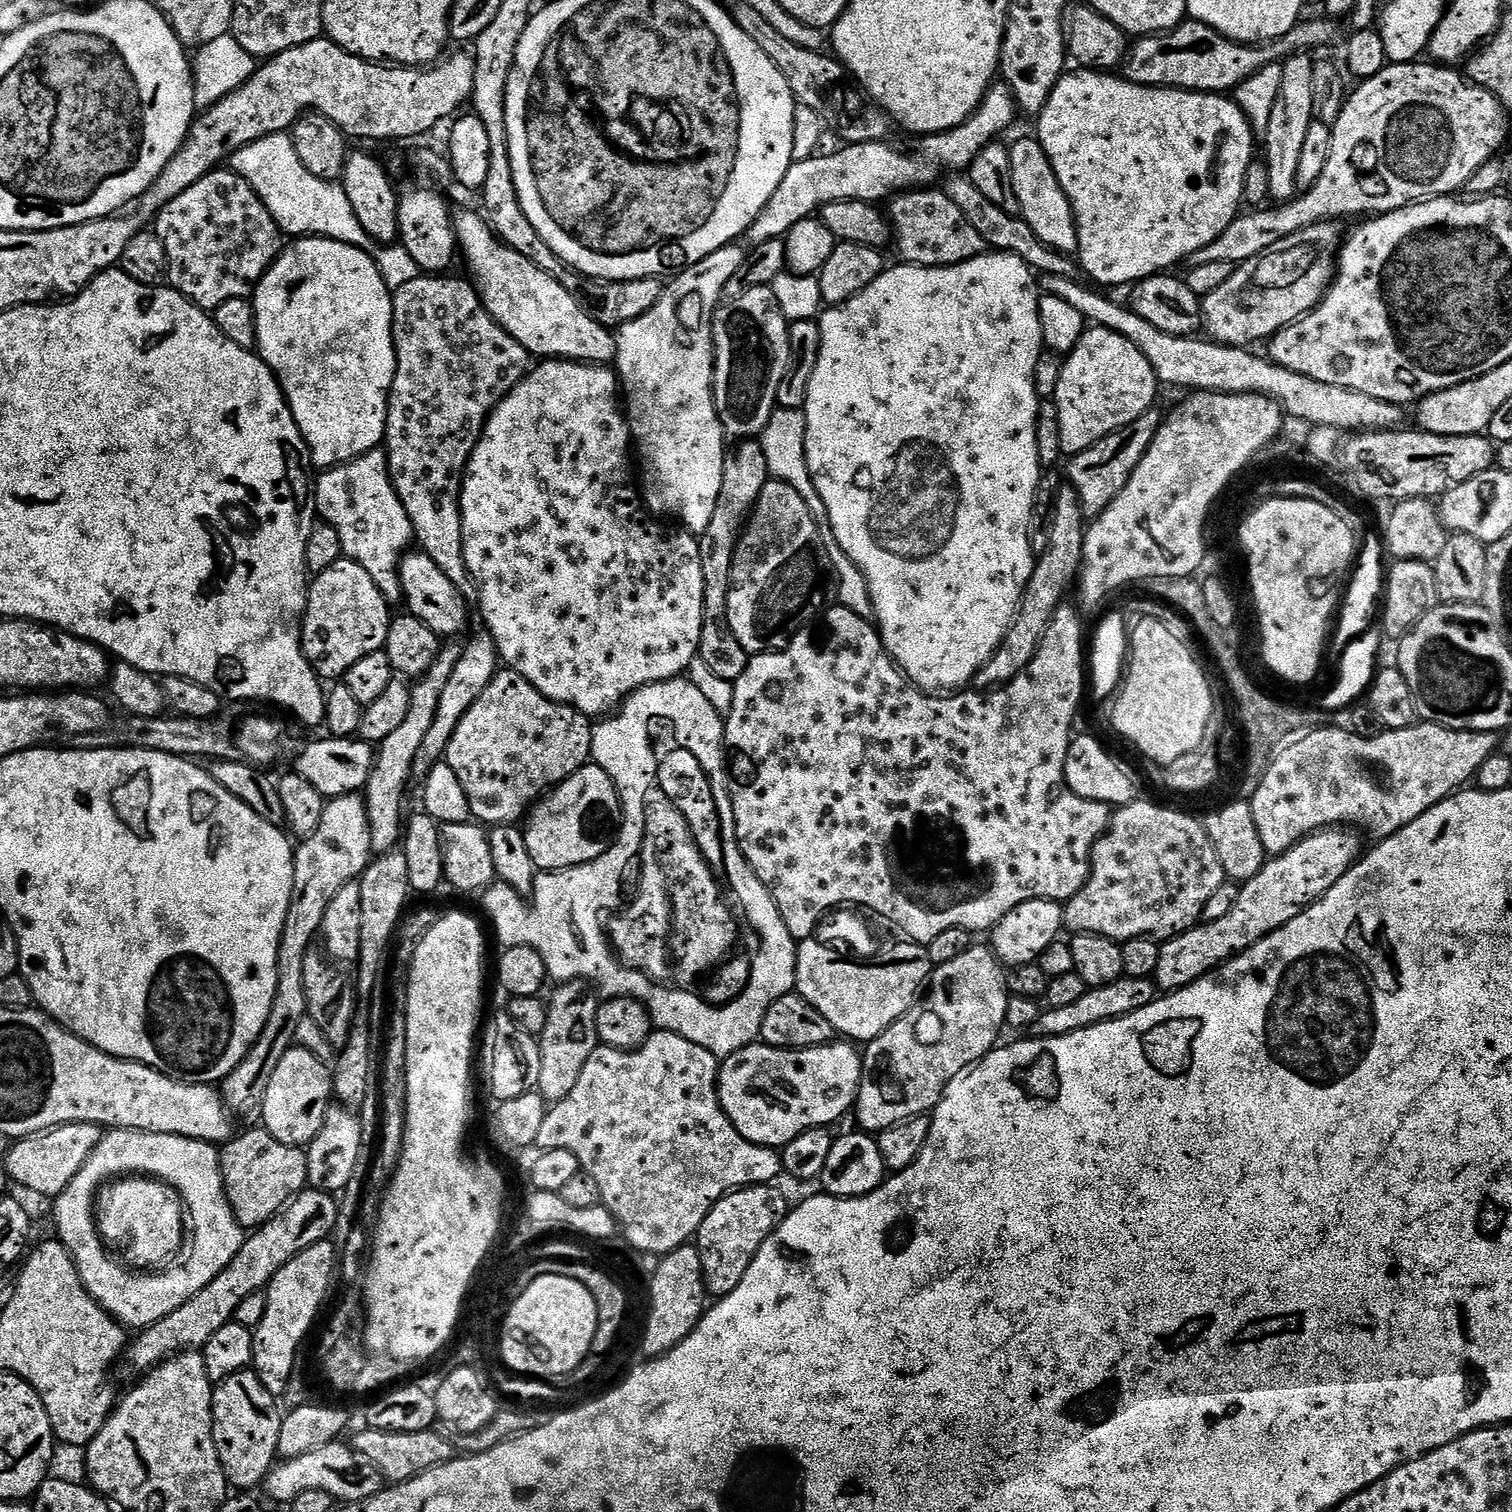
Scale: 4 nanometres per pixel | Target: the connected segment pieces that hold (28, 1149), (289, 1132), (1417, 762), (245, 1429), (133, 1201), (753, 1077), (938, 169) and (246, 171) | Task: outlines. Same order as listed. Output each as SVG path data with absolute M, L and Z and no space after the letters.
M74 1122L50 1128L33 1136L25 1136L17 1139L9 1148L8 1155L3 1157L3 1171L8 1173L13 1185L21 1184L26 1191L33 1192L36 1196L54 1198L62 1194L70 1178L74 1178L74 1174L82 1170L86 1158L94 1154L94 1146L98 1146L104 1134L105 1129L98 1124Z
M293 1046L282 1054L282 1062L278 1062L270 1077L270 1086L266 1086L262 1127L278 1138L278 1142L304 1148L316 1137L318 1130L322 1130L322 1122L326 1122L326 1114L333 1104L332 1068L314 1058L310 1050Z
M1427 722L1385 730L1380 736L1368 738L1354 737L1333 726L1317 726L1273 755L1258 790L1250 797L1258 838L1262 838L1262 846L1269 857L1281 856L1305 836L1333 826L1361 824L1377 841L1385 840L1435 804L1463 789L1467 785L1464 783L1475 777L1478 766L1497 750L1495 732L1455 732Z
M245 1370L226 1378L215 1385L212 1393L212 1413L214 1414L214 1446L218 1446L218 1458L222 1462L222 1470L226 1474L229 1485L236 1490L256 1490L263 1485L268 1473L277 1463L278 1430L282 1430L282 1408L277 1397L262 1386L256 1373Z
M129 1176L117 1178L99 1193L96 1206L96 1224L100 1227L100 1236L109 1249L120 1248L119 1255L125 1265L136 1270L156 1270L167 1265L172 1255L180 1248L180 1243L186 1240L186 1209L180 1193L173 1190L163 1180Z
M757 1042L747 1044L742 1050L723 1057L720 1066L720 1104L724 1113L734 1122L738 1134L762 1148L783 1149L798 1134L811 1128L828 1128L835 1120L853 1111L860 1079L864 1073L864 1061L848 1042L833 1042L817 1048L771 1048Z
M1003 82L993 83L984 96L984 102L976 113L949 132L937 132L935 136L923 137L917 152L895 152L891 143L879 140L865 144L844 144L829 156L815 154L806 161L792 163L786 170L786 178L778 182L778 190L766 202L760 217L746 233L749 245L755 246L788 235L798 222L819 213L825 204L835 200L887 201L889 198L917 188L931 188L941 183L945 174L964 174L972 167L974 158L986 150L986 146L997 143L1000 136L1018 117L1016 97L1012 88Z
M279 132L253 144L247 144L230 157L230 168L242 178L246 178L246 182L250 182L252 189L262 198L266 210L270 210L274 222L278 222L281 233L288 235L289 232L292 238L337 240L365 250L373 247L374 241L368 237L366 230L362 230L362 222L358 222L358 217L354 214L354 206L350 206L350 198L346 198L343 183L323 180L310 174L310 170L302 166L302 158L298 158L298 150L294 150L291 135Z

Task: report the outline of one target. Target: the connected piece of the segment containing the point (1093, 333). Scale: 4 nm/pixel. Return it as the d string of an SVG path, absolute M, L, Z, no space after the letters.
M1089 327L1074 346L1074 350L1063 357L1060 366L1054 403L1058 410L1064 456L1077 456L1082 450L1094 446L1094 442L1106 438L1114 430L1149 412L1155 405L1152 403L1156 400L1156 388L1158 389L1158 381L1150 362L1146 362L1146 354L1142 354L1142 350L1138 350L1138 346L1130 342L1130 338L1122 338L1122 334L1114 330Z

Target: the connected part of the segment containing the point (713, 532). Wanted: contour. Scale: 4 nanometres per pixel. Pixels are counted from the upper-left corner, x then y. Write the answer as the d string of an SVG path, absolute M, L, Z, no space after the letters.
M744 438L737 448L729 447L724 454L722 466L722 494L718 494L718 506L714 506L714 518L710 518L710 526L699 533L700 557L702 558L702 578L704 579L704 621L702 622L702 638L698 658L718 674L718 678L726 678L735 682L746 670L750 653L734 638L728 625L728 595L730 594L730 574L734 562L734 550L752 514L752 508L758 502L758 494L762 494L762 486L768 481L766 454L762 454L759 439Z

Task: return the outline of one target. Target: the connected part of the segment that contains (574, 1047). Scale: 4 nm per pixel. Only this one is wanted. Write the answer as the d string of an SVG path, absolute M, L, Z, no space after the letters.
M565 980L557 988L560 989L552 997L547 997L546 1030L542 1030L538 1037L542 1070L538 1074L536 1088L549 1105L557 1104L570 1094L570 1090L574 1090L582 1074L582 1066L586 1066L586 1058L590 1058L600 1044L596 1019L601 1001L596 1000L597 989L587 980Z

